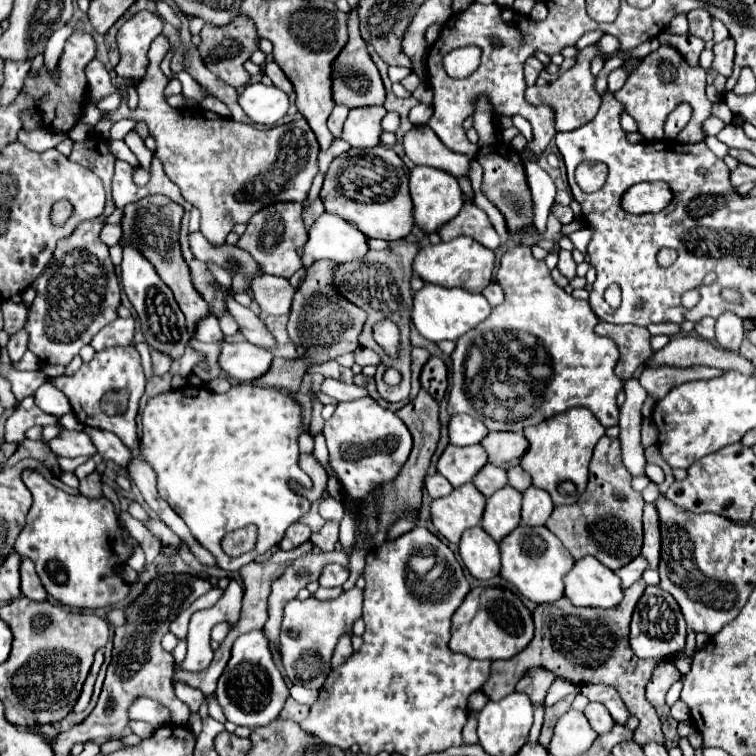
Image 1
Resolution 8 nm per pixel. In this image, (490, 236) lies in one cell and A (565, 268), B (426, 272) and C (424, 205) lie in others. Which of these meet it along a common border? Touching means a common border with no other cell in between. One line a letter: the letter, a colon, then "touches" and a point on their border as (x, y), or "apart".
A: apart
B: touches (473, 240)
C: touches (453, 217)

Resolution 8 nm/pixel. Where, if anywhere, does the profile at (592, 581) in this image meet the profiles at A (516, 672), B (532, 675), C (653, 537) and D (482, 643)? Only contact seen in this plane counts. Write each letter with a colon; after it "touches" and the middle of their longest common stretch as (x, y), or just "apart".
A: touches (594, 606)
B: apart
C: apart
D: apart

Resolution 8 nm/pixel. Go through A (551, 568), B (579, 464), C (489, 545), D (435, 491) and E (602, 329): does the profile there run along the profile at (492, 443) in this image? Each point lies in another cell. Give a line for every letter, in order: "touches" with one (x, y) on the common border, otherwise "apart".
A: apart
B: touches (527, 447)
C: apart
D: apart
E: apart

